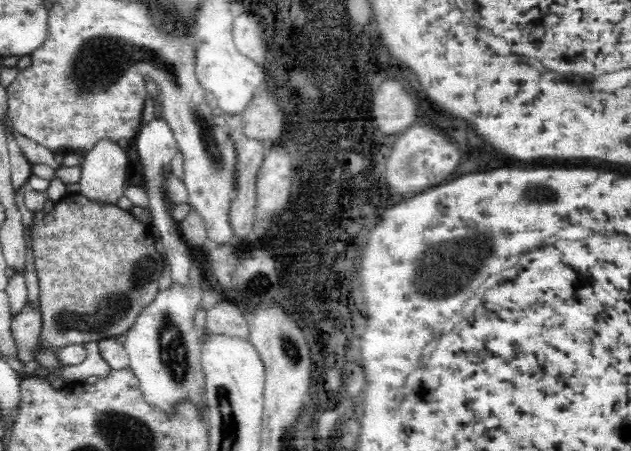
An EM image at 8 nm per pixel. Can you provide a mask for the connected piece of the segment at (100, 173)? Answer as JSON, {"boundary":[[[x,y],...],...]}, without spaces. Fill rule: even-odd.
{"boundary":[[[111,140],[95,142],[93,149],[86,152],[81,165],[78,185],[80,194],[95,202],[115,205],[125,192],[127,180],[127,155]]]}

